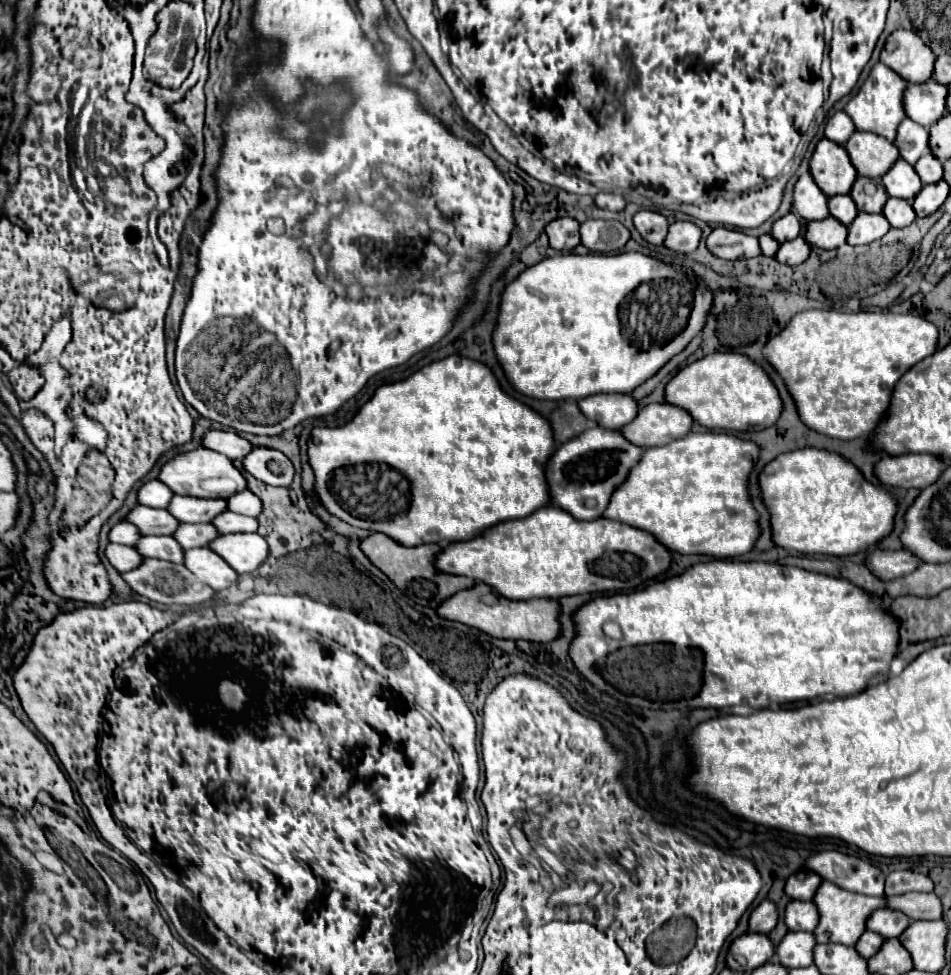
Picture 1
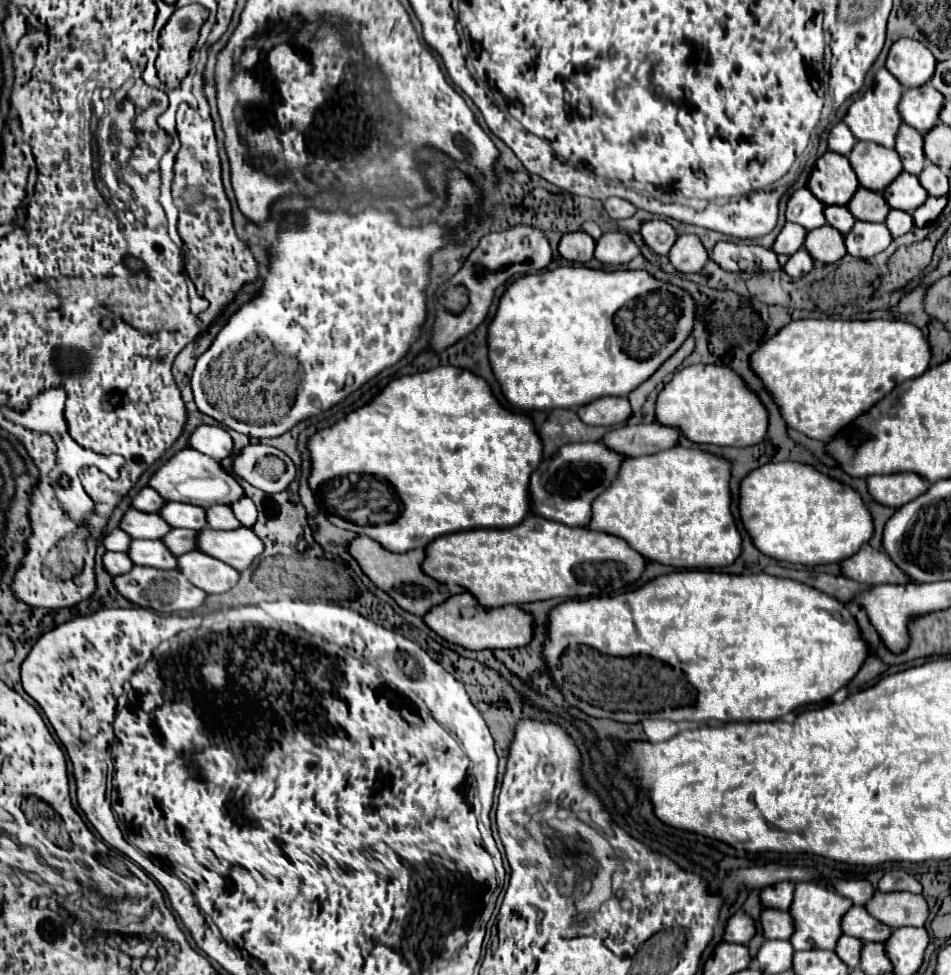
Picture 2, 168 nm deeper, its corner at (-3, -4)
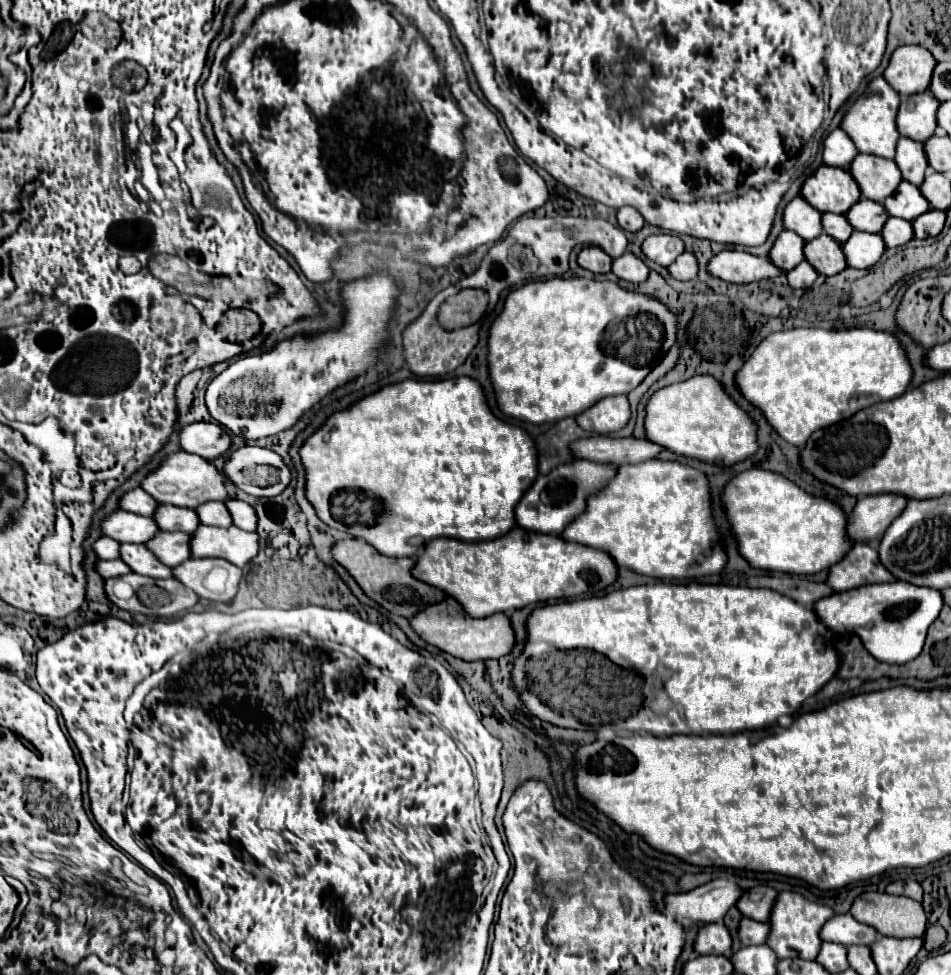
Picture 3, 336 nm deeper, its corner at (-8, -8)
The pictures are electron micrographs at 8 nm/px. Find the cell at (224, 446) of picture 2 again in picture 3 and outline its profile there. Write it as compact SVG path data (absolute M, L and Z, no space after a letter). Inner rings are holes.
M192 423L180 431L180 445L188 453L214 461L230 449L232 441L218 423Z

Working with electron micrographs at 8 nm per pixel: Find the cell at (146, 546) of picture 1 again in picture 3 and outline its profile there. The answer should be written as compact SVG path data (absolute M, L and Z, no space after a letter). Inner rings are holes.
M124 543L120 546L120 559L136 573L144 573L148 577L164 579L172 577L172 569L158 561L158 557L144 544Z

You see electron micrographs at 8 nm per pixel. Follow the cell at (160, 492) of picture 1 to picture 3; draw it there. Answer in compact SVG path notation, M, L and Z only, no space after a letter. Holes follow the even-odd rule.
M136 487L136 489L128 491L120 499L120 509L132 511L136 515L148 515L148 517L152 517L154 511L156 511L156 507L158 507L158 501L152 499L142 487Z

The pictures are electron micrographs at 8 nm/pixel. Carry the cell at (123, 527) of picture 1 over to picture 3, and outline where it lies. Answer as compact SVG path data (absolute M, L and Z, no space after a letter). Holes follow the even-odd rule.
M100 537L94 543L94 551L98 559L118 559L120 557L120 543L110 537Z

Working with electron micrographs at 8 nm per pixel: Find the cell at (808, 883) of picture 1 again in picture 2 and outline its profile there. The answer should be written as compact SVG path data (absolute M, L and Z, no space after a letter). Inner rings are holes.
M779 881L775 885L763 887L759 893L759 901L765 909L787 911L791 901L793 901L793 883L791 881Z

